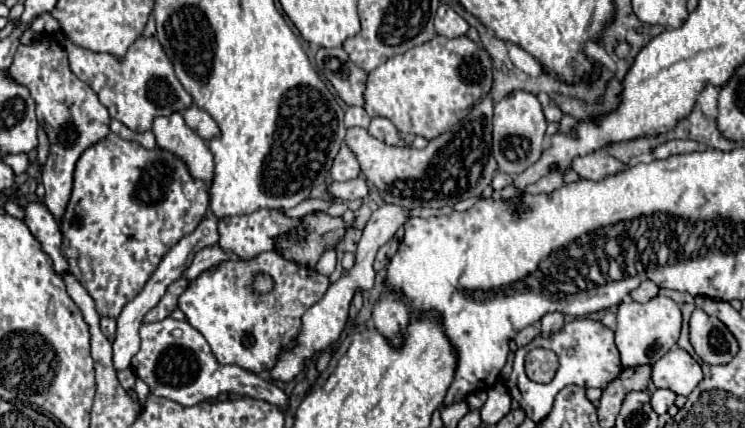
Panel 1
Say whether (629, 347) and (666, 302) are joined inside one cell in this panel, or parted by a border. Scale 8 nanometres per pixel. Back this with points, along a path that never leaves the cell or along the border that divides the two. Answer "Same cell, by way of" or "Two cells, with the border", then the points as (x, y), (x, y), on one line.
Same cell, by way of (646, 328)

